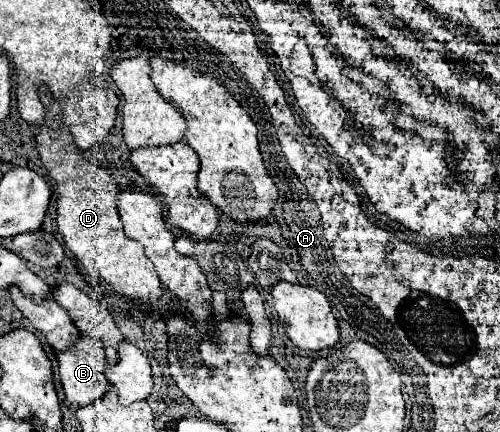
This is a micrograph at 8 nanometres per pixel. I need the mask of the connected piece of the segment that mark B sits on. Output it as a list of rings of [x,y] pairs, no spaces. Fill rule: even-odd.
[[[76,337],[74,349],[58,353],[58,363],[60,383],[72,405],[90,405],[106,393],[108,381],[104,375],[104,347],[98,341]]]

